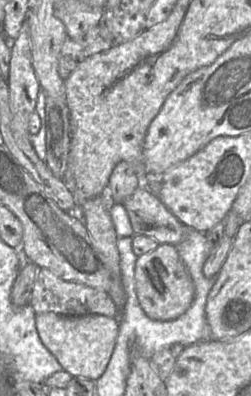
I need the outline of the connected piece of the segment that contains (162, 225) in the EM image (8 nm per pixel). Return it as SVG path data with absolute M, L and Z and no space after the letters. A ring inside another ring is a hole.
M143 185L126 198L122 205L127 211L134 234L151 237L159 244L169 243L176 245L184 239L186 232L193 230L182 224L160 198L152 194Z

